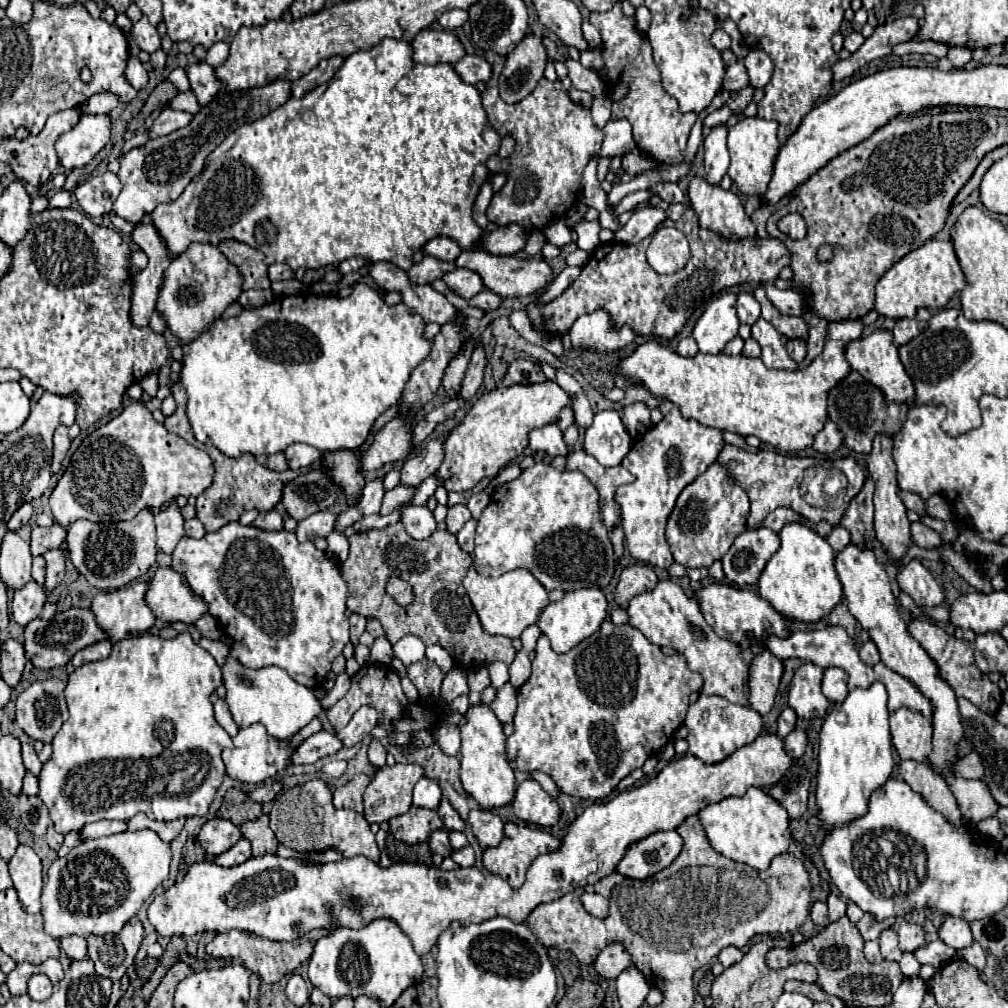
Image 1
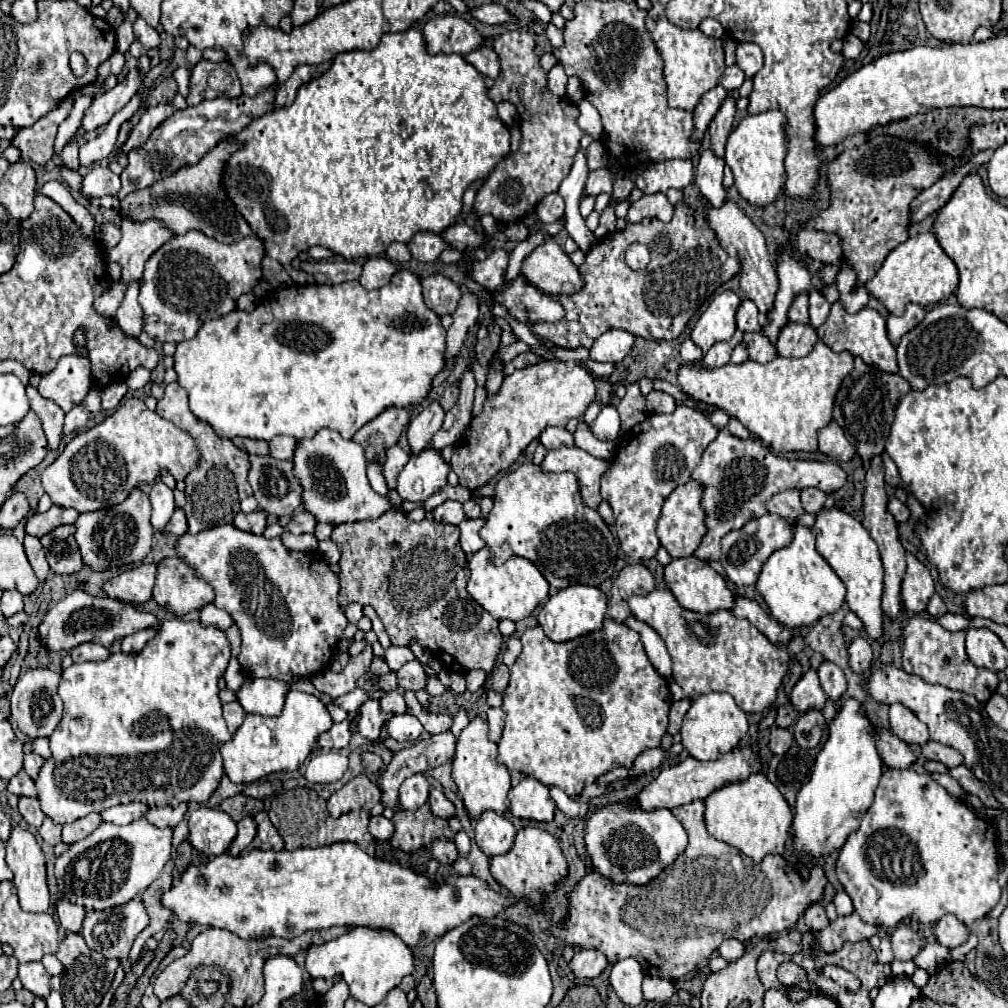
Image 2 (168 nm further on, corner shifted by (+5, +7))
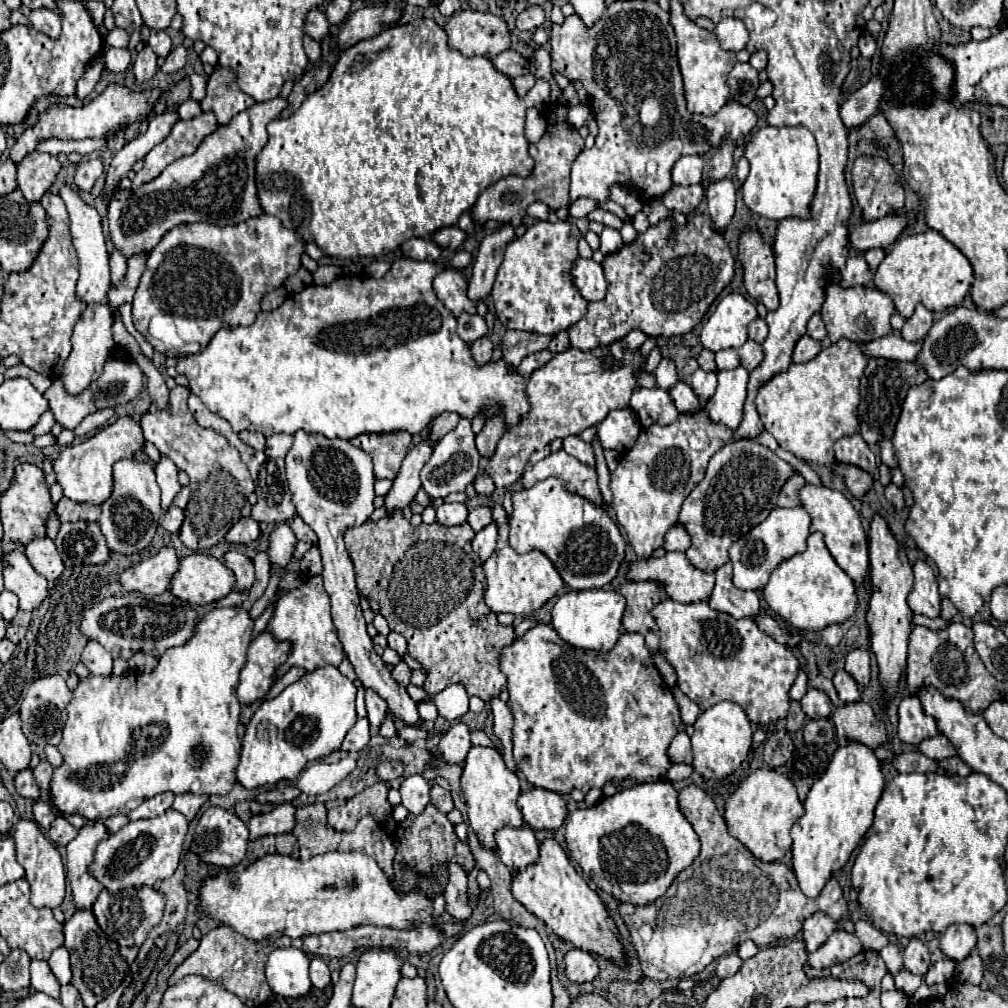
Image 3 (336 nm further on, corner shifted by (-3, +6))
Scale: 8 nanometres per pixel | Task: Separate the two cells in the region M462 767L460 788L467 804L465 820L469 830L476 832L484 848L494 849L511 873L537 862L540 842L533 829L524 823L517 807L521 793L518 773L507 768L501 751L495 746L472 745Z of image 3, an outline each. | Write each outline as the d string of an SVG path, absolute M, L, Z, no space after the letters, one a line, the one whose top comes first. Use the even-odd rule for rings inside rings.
M472 745L467 753L460 788L465 799L466 815L469 830L476 832L484 848L495 848L495 831L505 825L519 828L525 825L523 816L517 807L520 796L519 777L516 771L509 770L505 765L501 751L497 747Z
M526 824L519 828L505 825L495 831L494 851L511 873L537 862L540 842L535 836L533 829Z

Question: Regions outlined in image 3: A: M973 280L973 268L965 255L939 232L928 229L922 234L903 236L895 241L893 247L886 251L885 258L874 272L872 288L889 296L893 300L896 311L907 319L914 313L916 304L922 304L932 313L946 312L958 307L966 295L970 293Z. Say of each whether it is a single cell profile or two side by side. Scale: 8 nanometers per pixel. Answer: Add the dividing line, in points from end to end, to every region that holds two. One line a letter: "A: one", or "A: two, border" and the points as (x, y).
A: one

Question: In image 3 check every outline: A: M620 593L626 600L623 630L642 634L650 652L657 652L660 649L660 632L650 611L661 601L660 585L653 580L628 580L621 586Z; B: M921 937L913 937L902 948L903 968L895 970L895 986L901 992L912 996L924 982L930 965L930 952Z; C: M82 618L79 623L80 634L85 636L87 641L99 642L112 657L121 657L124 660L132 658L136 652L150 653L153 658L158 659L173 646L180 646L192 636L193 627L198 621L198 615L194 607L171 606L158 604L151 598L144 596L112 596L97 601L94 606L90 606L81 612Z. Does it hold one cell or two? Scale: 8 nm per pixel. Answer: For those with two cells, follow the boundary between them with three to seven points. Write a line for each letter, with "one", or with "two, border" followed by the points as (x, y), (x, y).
A: one
B: two, border (903, 967), (913, 972), (923, 976)
C: one

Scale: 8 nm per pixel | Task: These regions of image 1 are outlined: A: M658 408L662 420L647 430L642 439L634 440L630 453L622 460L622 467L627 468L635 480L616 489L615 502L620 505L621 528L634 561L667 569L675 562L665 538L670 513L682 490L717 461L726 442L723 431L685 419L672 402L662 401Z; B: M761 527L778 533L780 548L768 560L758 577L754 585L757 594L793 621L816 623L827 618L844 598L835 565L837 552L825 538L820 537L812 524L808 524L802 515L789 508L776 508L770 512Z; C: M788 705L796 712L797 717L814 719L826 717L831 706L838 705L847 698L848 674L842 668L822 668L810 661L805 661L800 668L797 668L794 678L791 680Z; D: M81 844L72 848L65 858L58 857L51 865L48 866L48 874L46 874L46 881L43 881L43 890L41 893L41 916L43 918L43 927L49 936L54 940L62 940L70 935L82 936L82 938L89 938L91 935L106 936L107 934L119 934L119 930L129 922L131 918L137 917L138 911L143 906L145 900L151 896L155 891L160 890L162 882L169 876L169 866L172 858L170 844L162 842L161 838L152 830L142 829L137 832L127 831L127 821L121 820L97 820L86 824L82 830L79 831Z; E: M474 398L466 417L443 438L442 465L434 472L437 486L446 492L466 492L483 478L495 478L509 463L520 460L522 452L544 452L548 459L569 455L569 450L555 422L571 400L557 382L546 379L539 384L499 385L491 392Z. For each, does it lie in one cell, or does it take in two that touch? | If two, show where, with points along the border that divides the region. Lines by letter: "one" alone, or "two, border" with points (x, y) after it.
A: one
B: two, border (805, 521), (789, 521), (779, 530), (779, 533)
C: two, border (825, 669), (822, 674), (820, 689), (830, 706)
D: two, border (126, 831), (102, 835), (81, 842)
E: two, border (554, 423), (550, 422), (540, 427), (534, 427), (527, 434), (527, 449)

